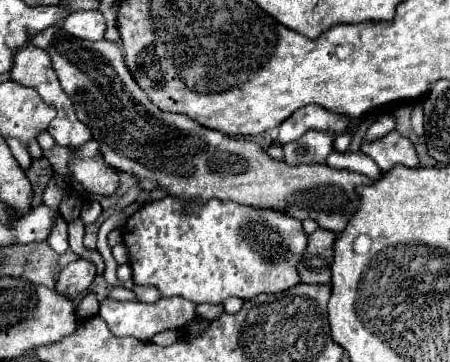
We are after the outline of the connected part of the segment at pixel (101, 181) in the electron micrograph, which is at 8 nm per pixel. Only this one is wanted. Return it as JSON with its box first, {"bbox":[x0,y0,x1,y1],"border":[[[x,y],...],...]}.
{"bbox":[71,140,119,196],"border":[[[91,140],[91,144],[85,144],[83,148],[77,148],[71,158],[71,170],[91,194],[109,196],[119,184],[115,170],[99,156],[99,146],[95,144],[95,140]]]}

